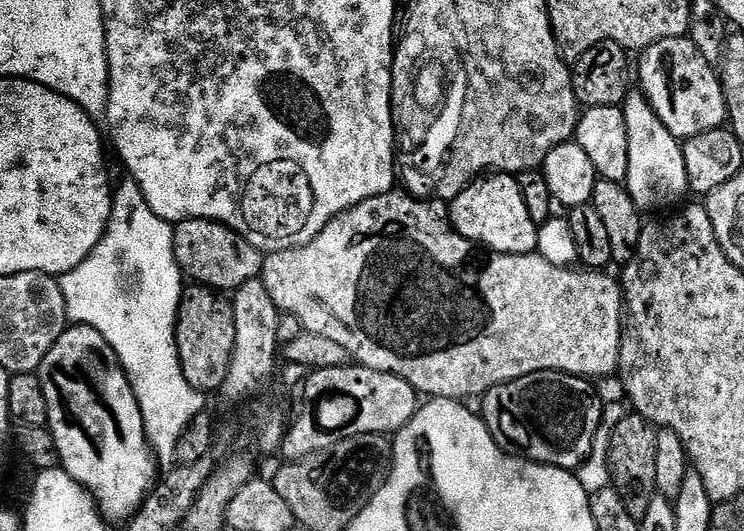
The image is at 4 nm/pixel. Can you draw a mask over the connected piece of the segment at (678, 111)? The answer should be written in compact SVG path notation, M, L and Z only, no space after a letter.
M688 38L663 40L650 46L639 57L639 91L644 93L662 126L681 142L723 128L728 119L728 104L724 100L724 87L720 85L717 69L712 69L700 57L699 50L691 42Z

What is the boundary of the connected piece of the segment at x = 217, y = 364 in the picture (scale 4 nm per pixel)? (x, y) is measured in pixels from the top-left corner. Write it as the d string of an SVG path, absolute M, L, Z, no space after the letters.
M192 286L189 289L181 295L176 315L176 349L182 374L194 390L219 393L228 377L234 350L232 305L211 288Z

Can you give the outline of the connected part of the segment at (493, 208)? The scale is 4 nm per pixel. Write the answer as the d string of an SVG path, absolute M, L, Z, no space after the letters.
M488 174L472 181L450 202L450 223L463 240L483 246L501 256L526 256L537 251L538 224L528 213L528 204L520 193L520 184L512 174Z

